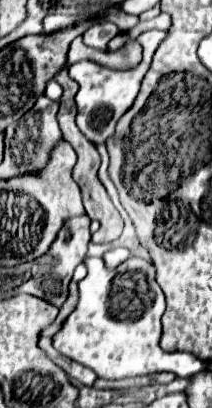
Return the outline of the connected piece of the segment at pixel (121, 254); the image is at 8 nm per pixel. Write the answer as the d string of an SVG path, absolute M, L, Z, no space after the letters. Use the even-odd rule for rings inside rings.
M121 247L111 249L111 251L107 251L107 253L103 255L105 265L107 265L107 267L111 267L111 269L115 269L115 267L117 267L119 263L123 263L127 257L129 257L129 251L127 251L127 249L121 249Z

